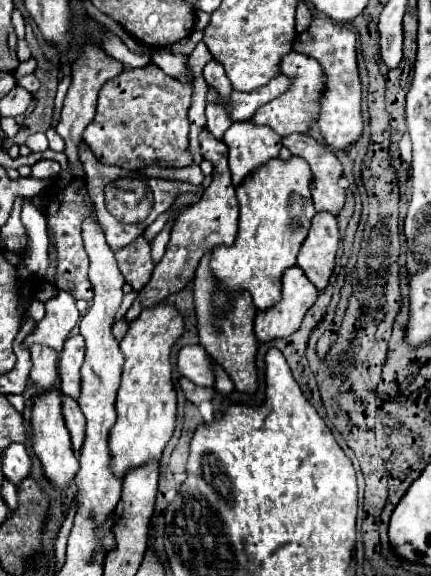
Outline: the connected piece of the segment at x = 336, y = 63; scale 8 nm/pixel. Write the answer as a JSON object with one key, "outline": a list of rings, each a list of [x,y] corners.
{"outline":[[[327,19],[323,23],[313,23],[307,31],[295,37],[293,49],[305,53],[319,61],[327,81],[319,99],[319,133],[329,147],[345,149],[349,143],[355,143],[363,129],[361,119],[361,81],[357,73],[357,53],[355,53],[355,33],[343,25]]]}

